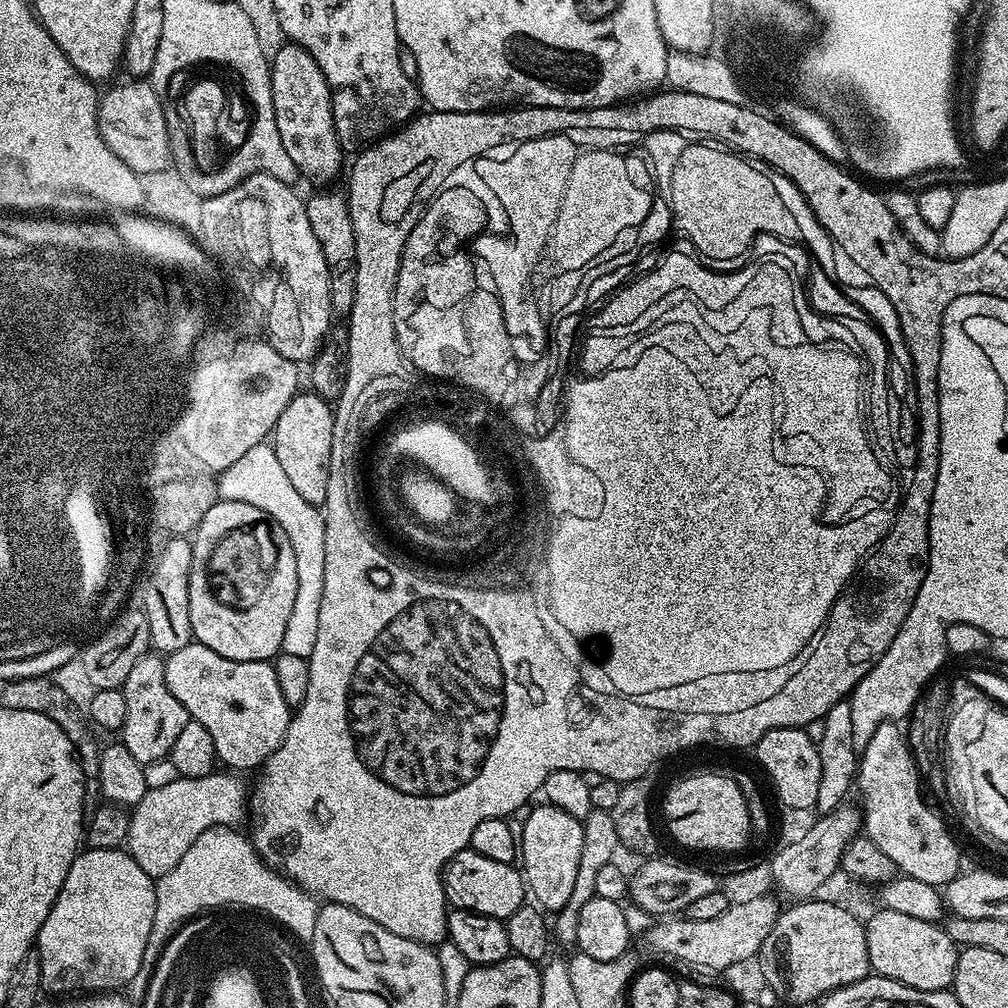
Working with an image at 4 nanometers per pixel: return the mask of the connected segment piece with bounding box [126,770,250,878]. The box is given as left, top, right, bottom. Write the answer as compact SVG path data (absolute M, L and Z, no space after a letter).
M214 770L210 775L202 778L182 776L179 780L170 782L166 786L149 788L148 793L142 798L142 802L136 804L130 816L135 834L129 835L126 841L126 851L134 858L134 862L138 862L138 866L142 866L142 870L146 870L146 874L150 874L153 878L162 877L170 870L174 870L174 866L178 866L182 854L186 854L186 850L190 850L190 846L194 842L194 838L198 838L198 834L221 826L240 826L238 824L243 820L245 823L246 813L250 808L250 792L246 784L244 788L243 782L236 776L239 775L229 774L224 770Z

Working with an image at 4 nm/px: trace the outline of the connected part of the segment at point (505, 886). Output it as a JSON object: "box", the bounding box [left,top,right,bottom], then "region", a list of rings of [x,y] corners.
{"box":[444,846,526,921],"region":[[[470,846],[462,849],[444,867],[444,897],[452,908],[465,908],[490,918],[506,921],[526,903],[526,885],[515,863],[493,862]]]}

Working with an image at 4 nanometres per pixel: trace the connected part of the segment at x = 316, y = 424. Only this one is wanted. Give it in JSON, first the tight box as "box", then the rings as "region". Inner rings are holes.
{"box":[270,390,334,506],"region":[[[311,390],[297,391],[286,410],[278,418],[270,443],[278,454],[278,463],[298,494],[306,502],[322,506],[326,502],[326,486],[330,486],[330,434],[334,434],[333,405]]]}

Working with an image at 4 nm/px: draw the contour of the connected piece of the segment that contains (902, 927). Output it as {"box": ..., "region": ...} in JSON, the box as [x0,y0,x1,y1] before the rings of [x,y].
{"box":[864,908,958,990],"region":[[[880,908],[866,920],[864,933],[868,963],[875,975],[902,982],[914,990],[951,989],[958,945],[939,923],[922,922],[922,918],[910,918],[910,914]]]}

